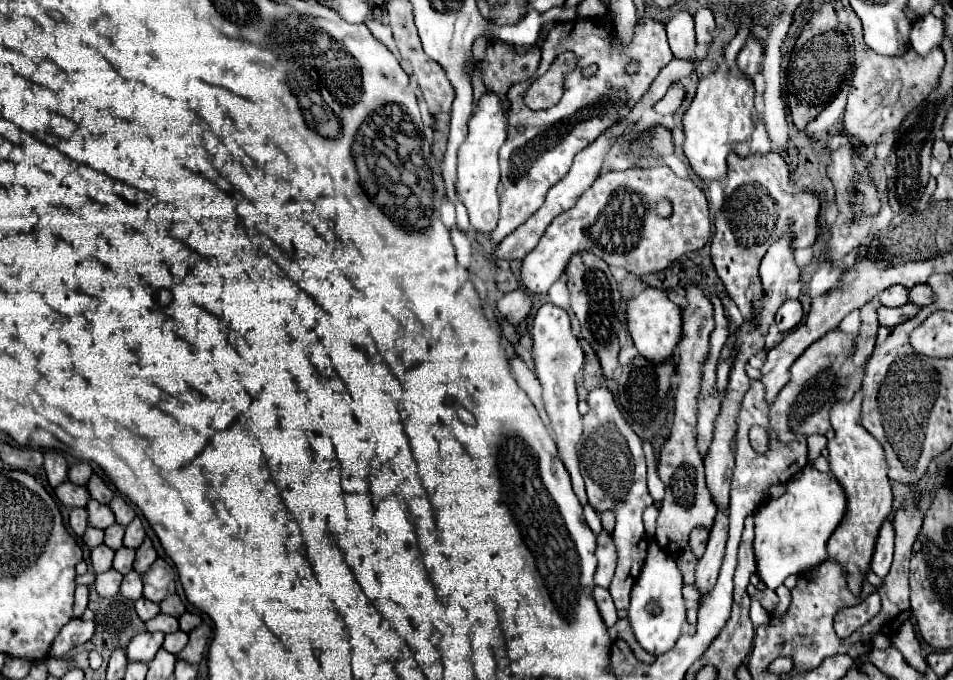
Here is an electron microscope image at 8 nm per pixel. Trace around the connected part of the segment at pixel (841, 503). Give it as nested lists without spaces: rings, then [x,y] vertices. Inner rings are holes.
[[[806,465],[796,479],[786,483],[786,493],[780,499],[768,501],[756,511],[756,539],[754,539],[754,555],[756,555],[756,567],[758,577],[764,581],[768,589],[776,589],[784,583],[788,575],[798,575],[802,571],[808,571],[820,563],[826,561],[826,543],[830,535],[836,531],[836,527],[842,523],[846,515],[848,499],[844,493],[844,487],[838,483],[838,479],[832,473],[822,473],[814,465]]]

